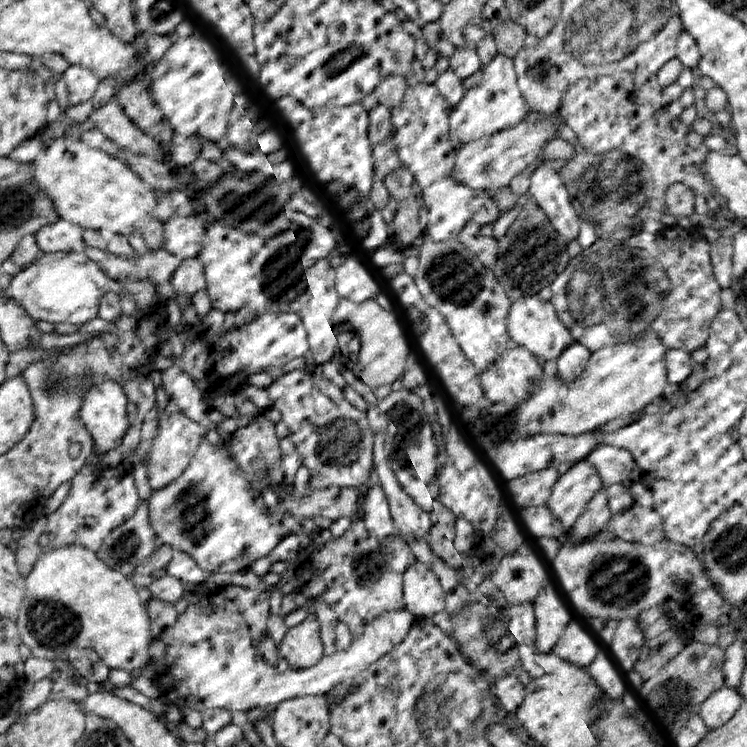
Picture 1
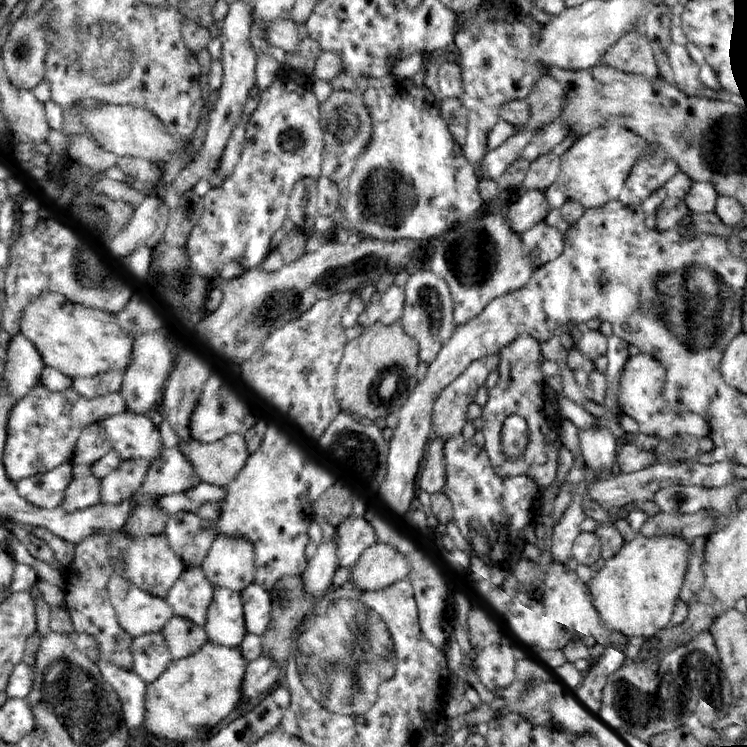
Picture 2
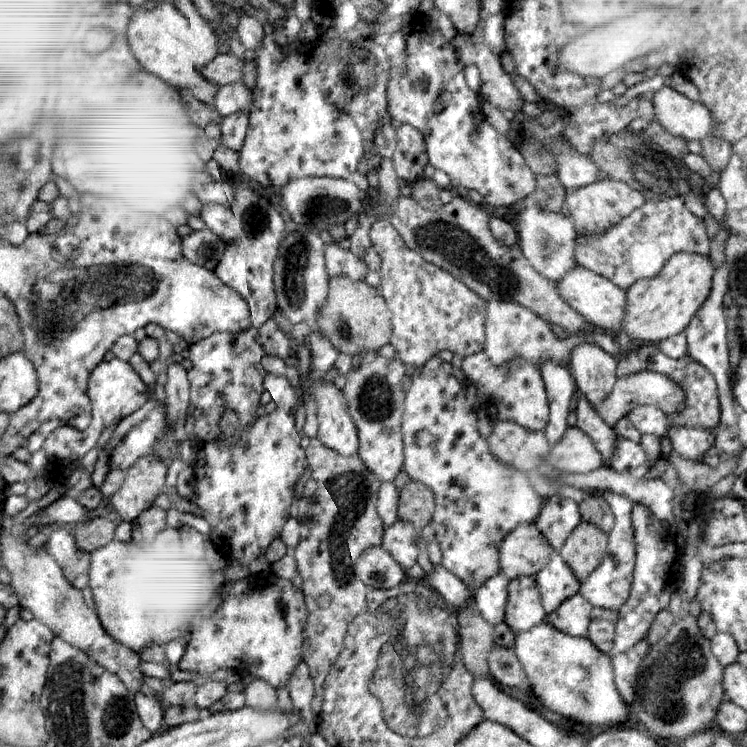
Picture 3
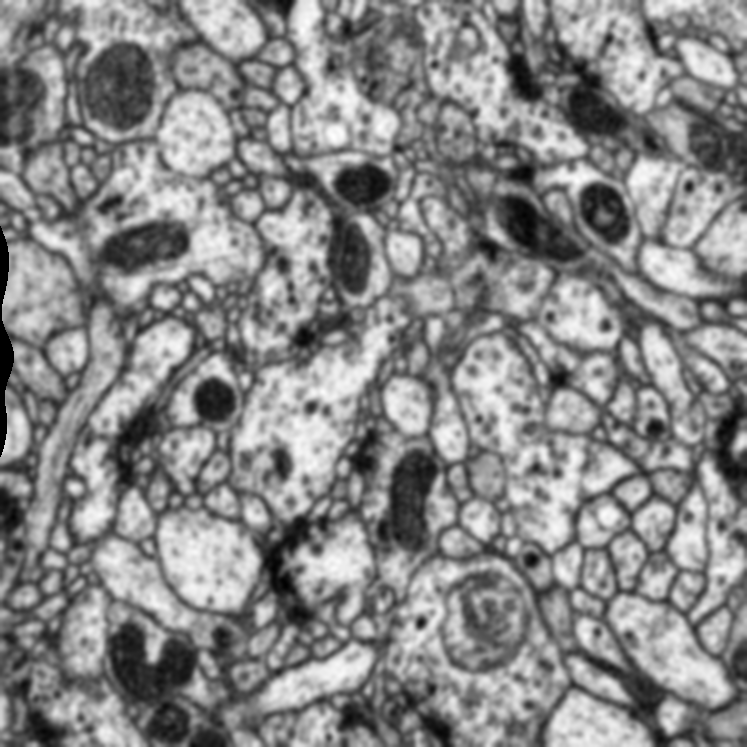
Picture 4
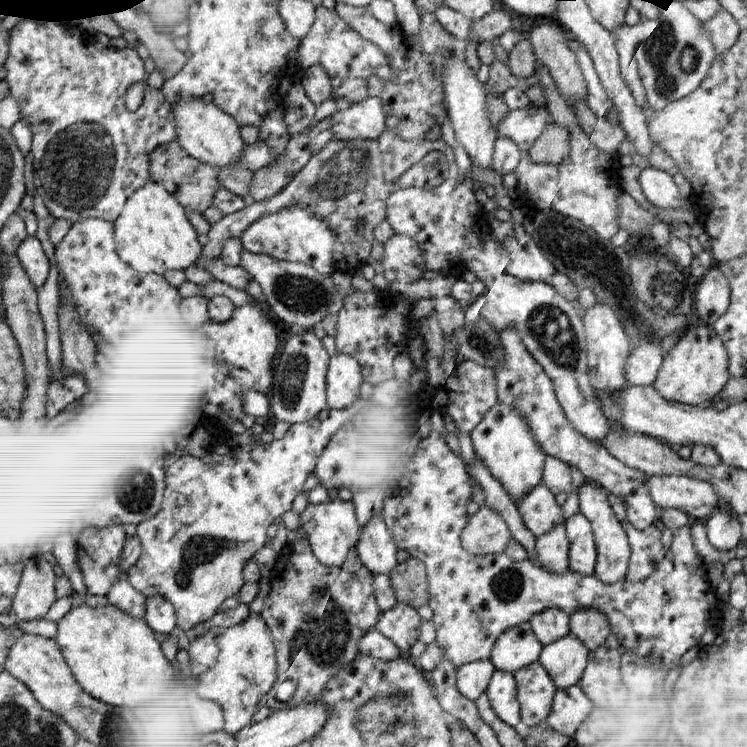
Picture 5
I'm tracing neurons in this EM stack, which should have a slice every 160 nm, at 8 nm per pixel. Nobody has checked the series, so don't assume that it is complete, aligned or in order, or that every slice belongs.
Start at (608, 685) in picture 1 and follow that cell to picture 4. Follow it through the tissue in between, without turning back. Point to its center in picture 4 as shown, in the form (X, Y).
(685, 594)

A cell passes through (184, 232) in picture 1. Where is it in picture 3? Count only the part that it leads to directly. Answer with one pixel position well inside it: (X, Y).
(230, 228)

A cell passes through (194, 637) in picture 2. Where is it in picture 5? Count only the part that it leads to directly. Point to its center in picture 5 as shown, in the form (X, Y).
(571, 709)

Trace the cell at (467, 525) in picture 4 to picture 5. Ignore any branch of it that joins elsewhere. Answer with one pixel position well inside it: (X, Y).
(402, 624)

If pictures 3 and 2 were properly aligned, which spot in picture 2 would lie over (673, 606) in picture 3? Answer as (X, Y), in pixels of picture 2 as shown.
(73, 642)

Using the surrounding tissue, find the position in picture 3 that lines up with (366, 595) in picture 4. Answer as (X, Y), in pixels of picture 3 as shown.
(299, 650)

